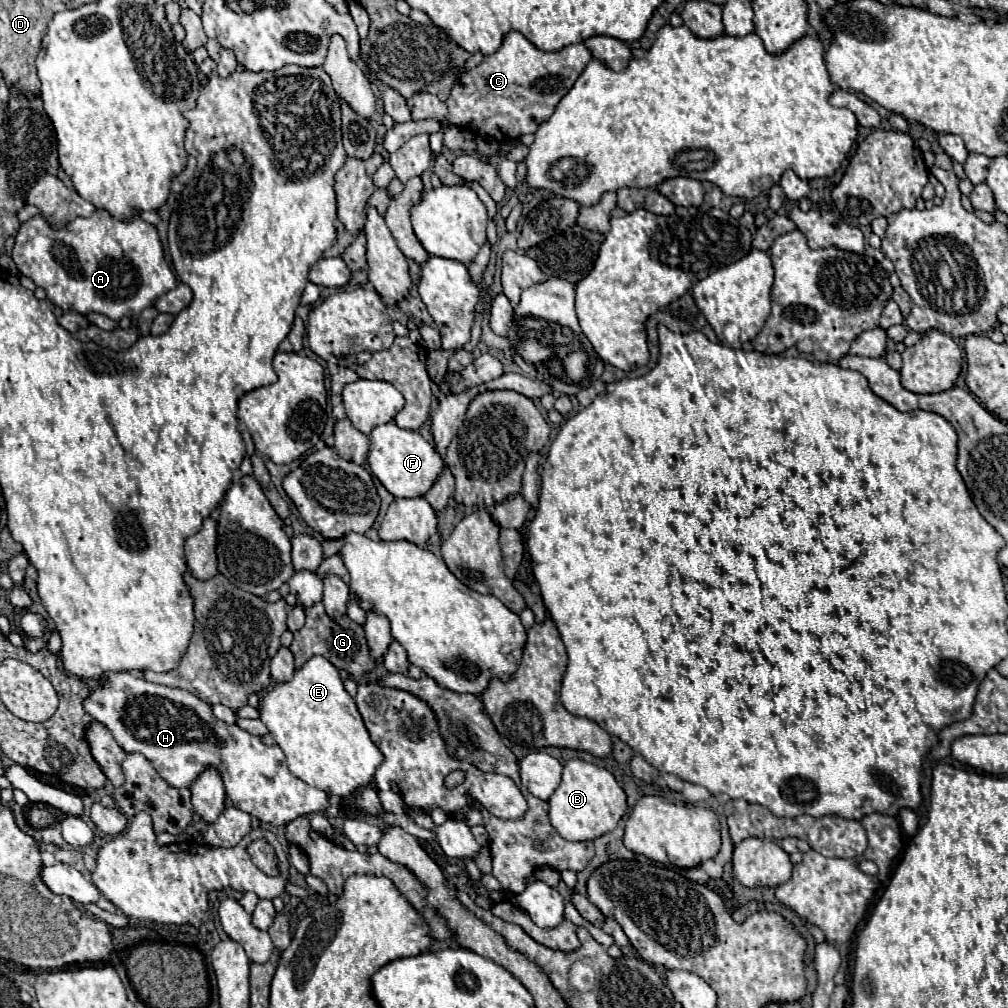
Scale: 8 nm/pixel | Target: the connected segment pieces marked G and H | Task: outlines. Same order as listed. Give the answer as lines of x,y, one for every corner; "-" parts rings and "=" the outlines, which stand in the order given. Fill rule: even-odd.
322,603
314,605
314,609
306,609
306,625
294,633
294,641
290,645
290,651
296,659
296,667
300,669
310,657
314,655
322,655
326,657
334,667
338,669
346,669
354,679
366,675
368,671
372,671
376,667
376,661
370,657
368,645
366,645
366,637
364,637
364,629
362,625
354,623
348,617
340,617
336,621
332,621
=
132,671
106,673
106,681
86,697
84,709
98,723
106,725
126,753
142,753
158,775
174,787
190,787
210,765
222,775
226,797
240,811
258,817
262,823
280,827
296,817
312,815
328,807
328,795
306,785
288,771
278,745
264,745
260,737
238,731
210,715
210,705
186,689
150,683

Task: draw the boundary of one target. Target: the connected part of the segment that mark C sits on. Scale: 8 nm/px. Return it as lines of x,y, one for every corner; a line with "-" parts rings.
510,31
496,53
488,55
454,85
446,101
450,111
446,121
496,141
514,141
520,135
534,133
538,125
554,113
554,107
572,89
590,59
592,53
584,43
574,43
548,53
534,47
522,33

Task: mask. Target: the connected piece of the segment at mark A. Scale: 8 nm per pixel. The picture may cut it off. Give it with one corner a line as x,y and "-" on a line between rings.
96,209
90,217
76,217
60,229
50,227
42,215
34,215
20,225
12,249
12,259
18,271
30,277
36,287
42,287
48,299
60,309
76,313
102,313
114,321
140,315
146,307
154,305
156,297
176,287
176,277
164,259
156,227
140,217
134,217
130,223
118,221
104,209

